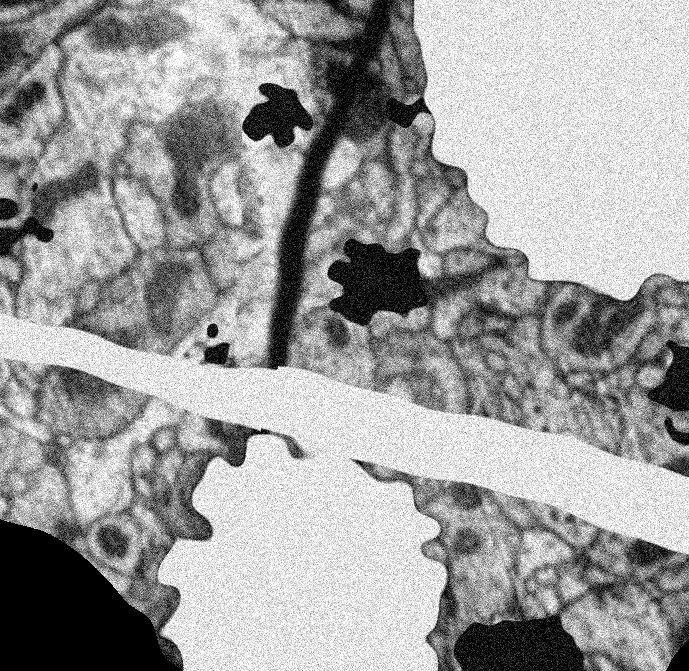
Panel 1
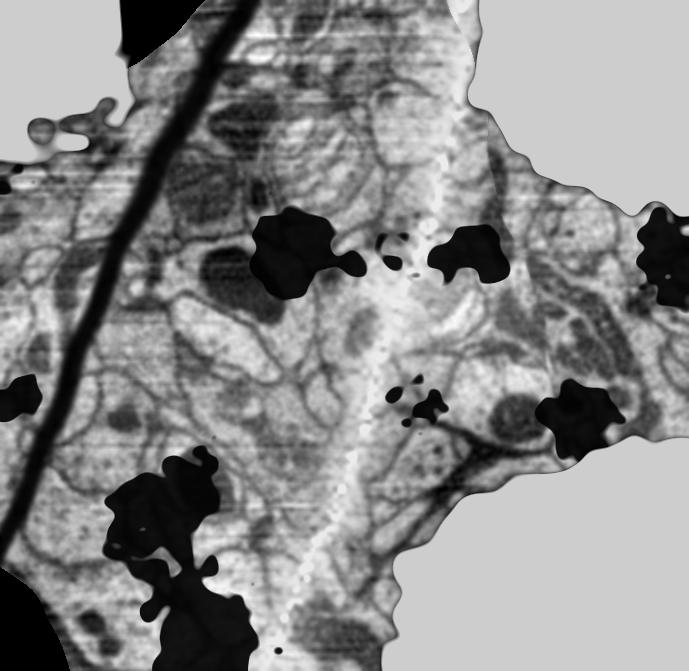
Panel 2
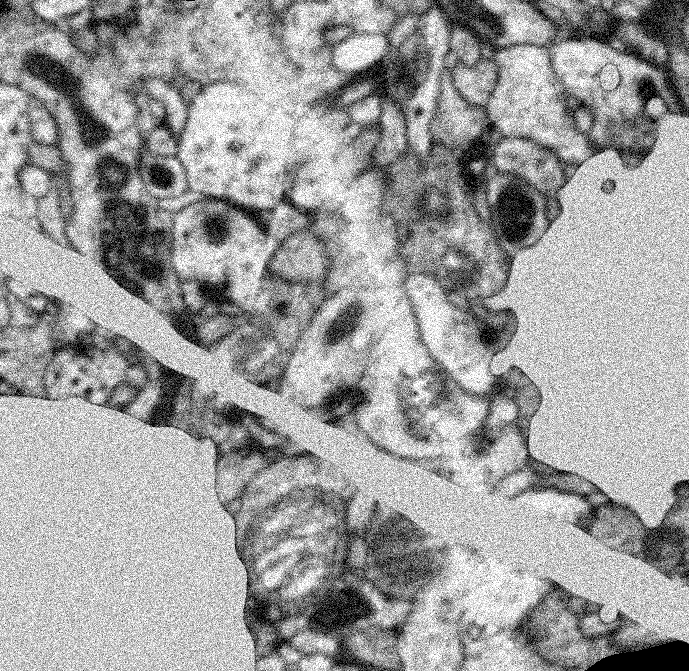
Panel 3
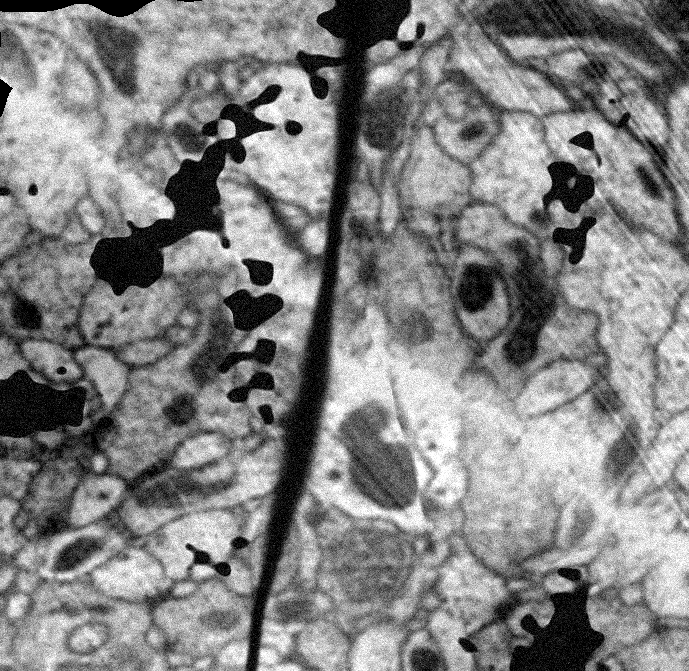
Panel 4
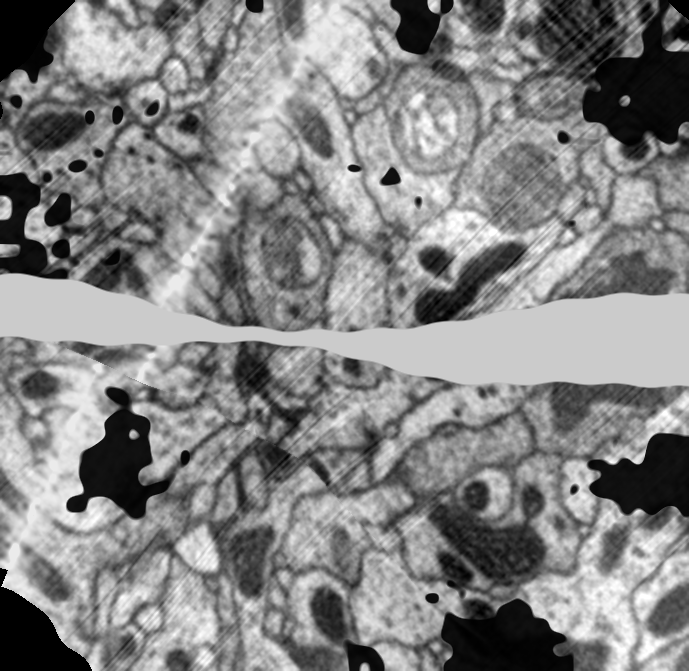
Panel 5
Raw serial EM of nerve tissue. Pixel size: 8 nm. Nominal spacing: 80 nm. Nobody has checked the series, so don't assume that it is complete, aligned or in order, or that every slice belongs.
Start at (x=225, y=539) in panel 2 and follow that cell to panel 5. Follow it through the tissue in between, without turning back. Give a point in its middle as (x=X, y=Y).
(x=538, y=533)

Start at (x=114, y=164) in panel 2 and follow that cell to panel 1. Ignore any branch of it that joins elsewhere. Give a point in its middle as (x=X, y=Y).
(x=99, y=474)

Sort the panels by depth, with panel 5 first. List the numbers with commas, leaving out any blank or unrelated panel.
5, 1, 4, 3, 2

